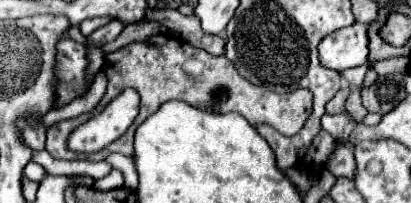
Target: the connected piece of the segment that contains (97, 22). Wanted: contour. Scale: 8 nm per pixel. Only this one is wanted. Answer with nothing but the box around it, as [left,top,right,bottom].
[80,17,110,35]

